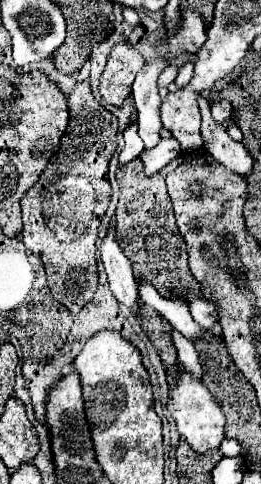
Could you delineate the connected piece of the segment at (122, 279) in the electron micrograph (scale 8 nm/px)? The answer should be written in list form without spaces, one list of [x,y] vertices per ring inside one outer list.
[[[113,224],[109,228],[107,238],[101,244],[101,258],[103,258],[103,266],[105,272],[109,276],[109,284],[113,290],[113,296],[125,304],[127,308],[131,308],[131,312],[135,316],[139,316],[139,292],[137,292],[137,282],[133,278],[133,270],[131,270],[131,262],[127,260],[127,256],[121,252],[119,244],[115,242],[115,230]]]

